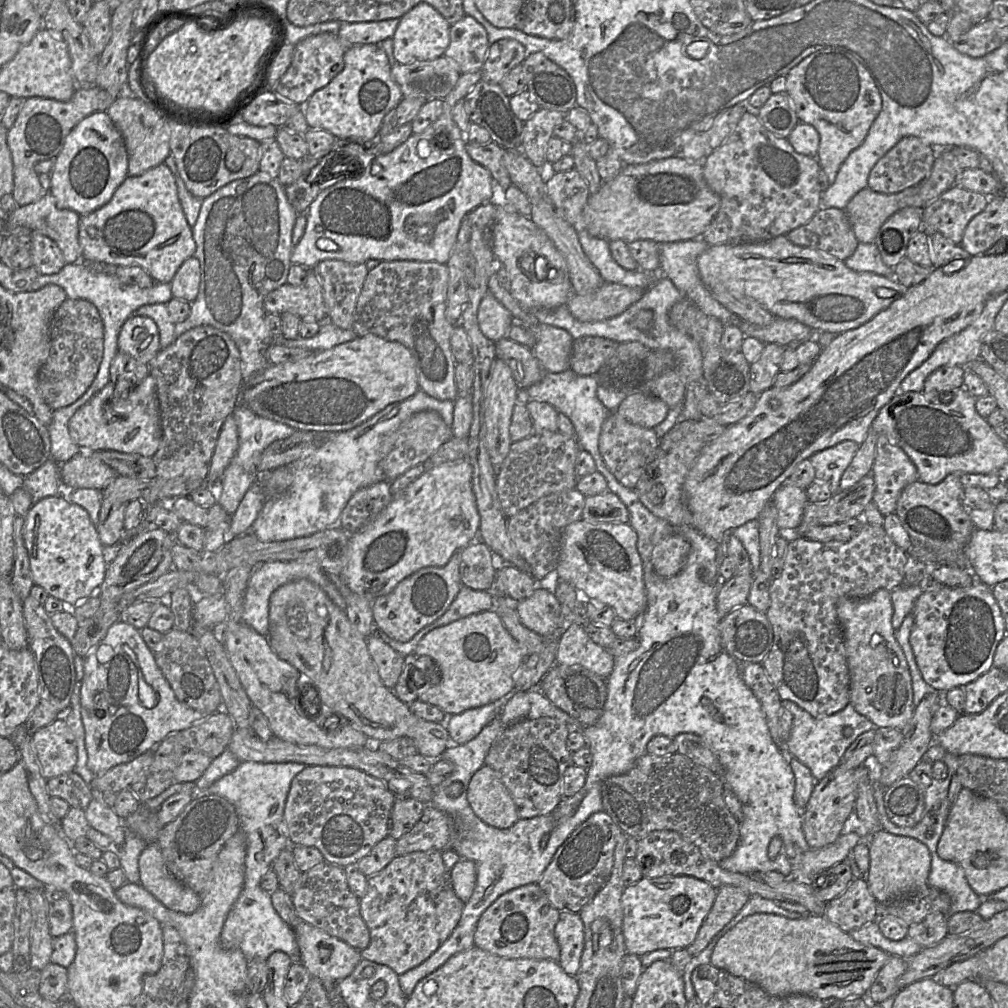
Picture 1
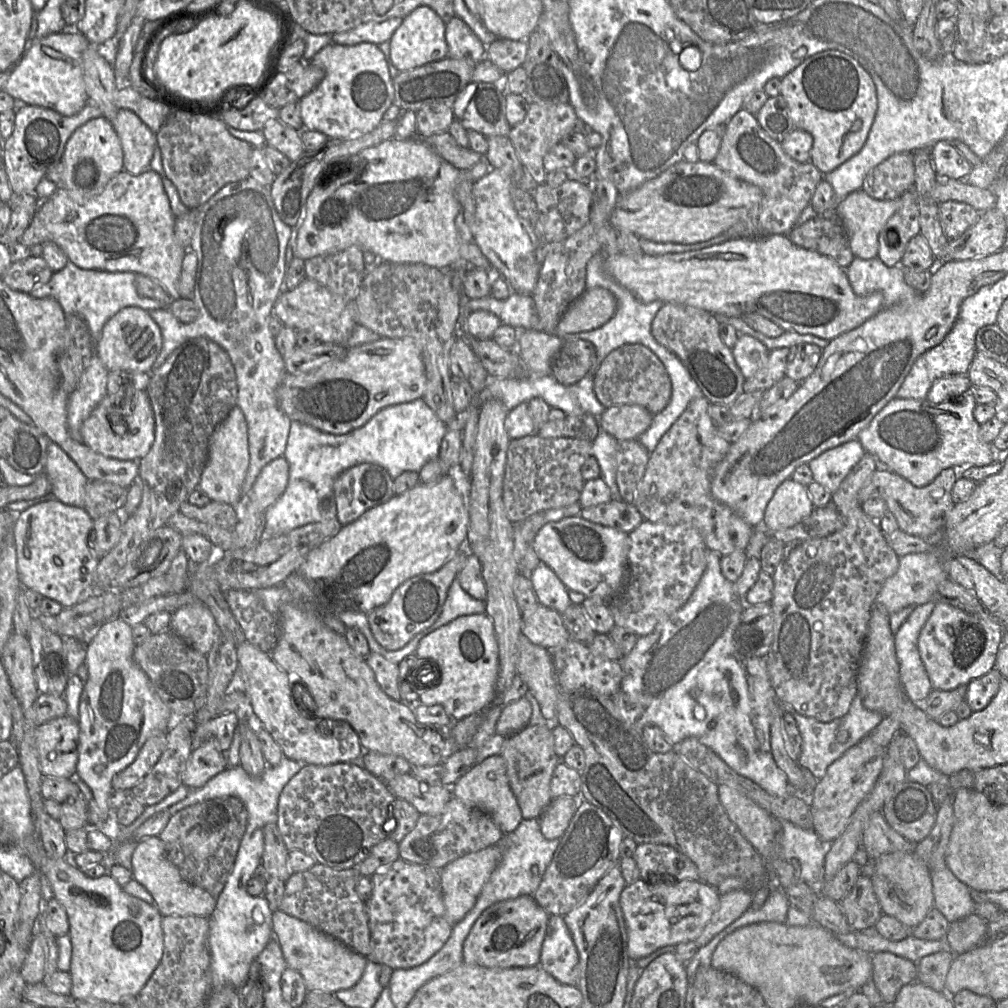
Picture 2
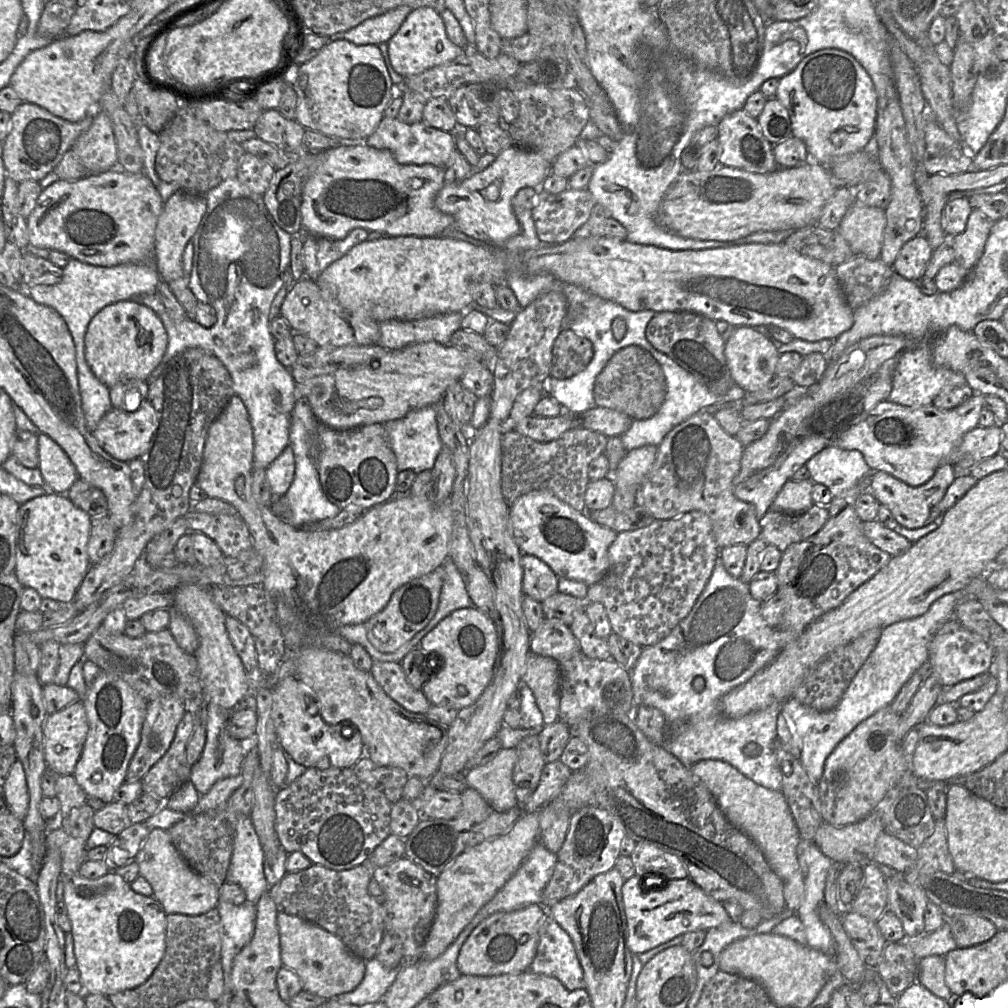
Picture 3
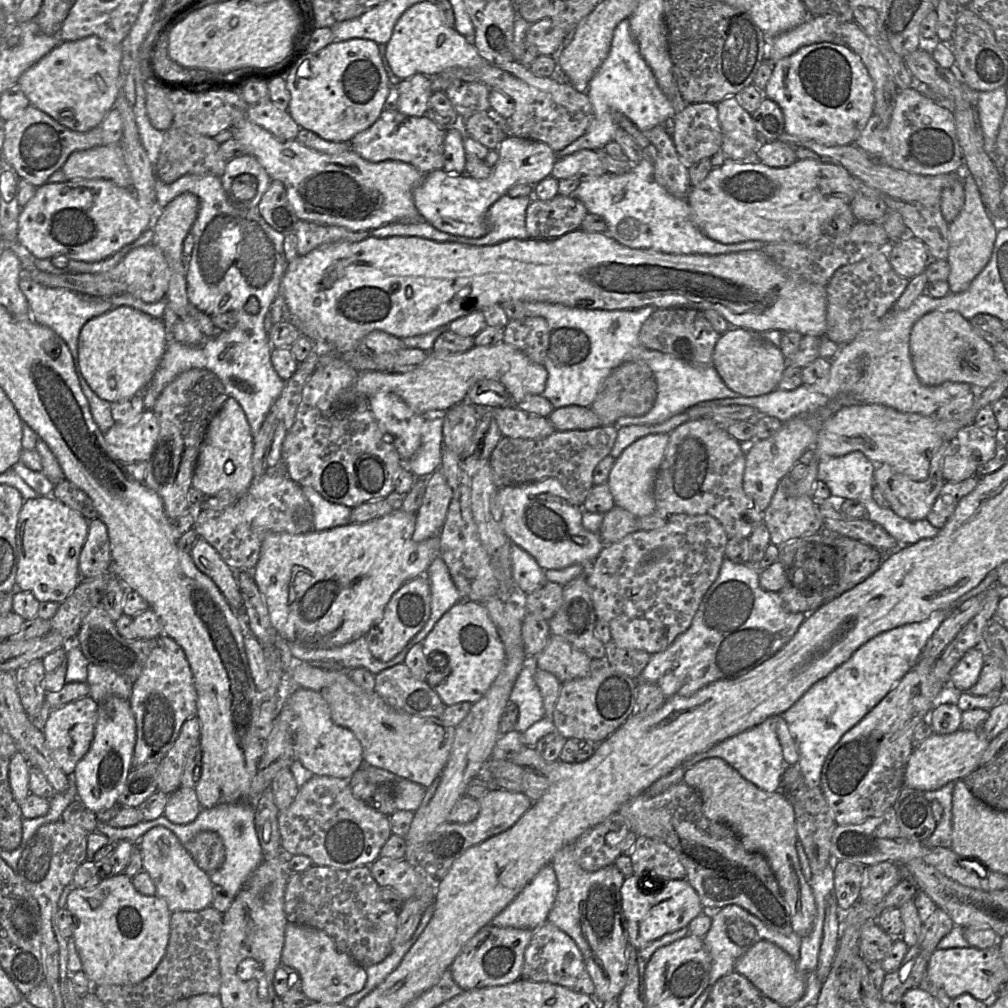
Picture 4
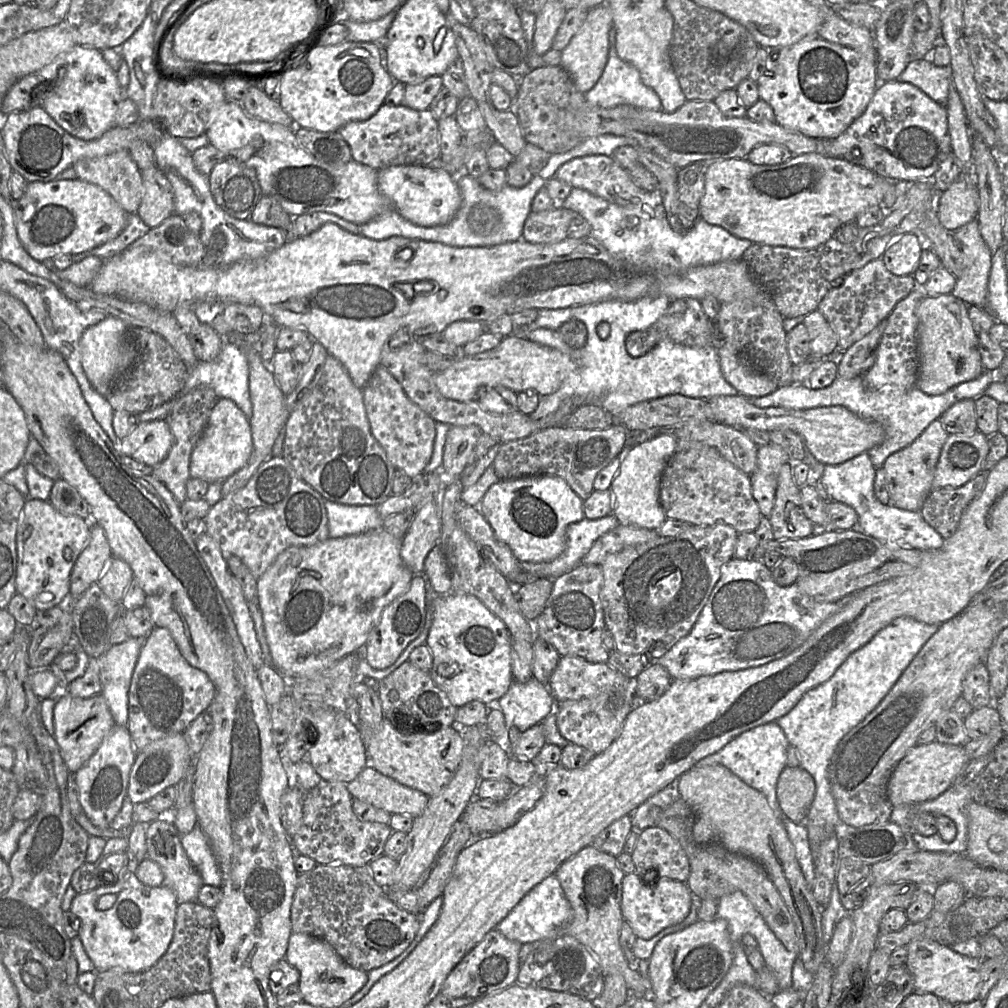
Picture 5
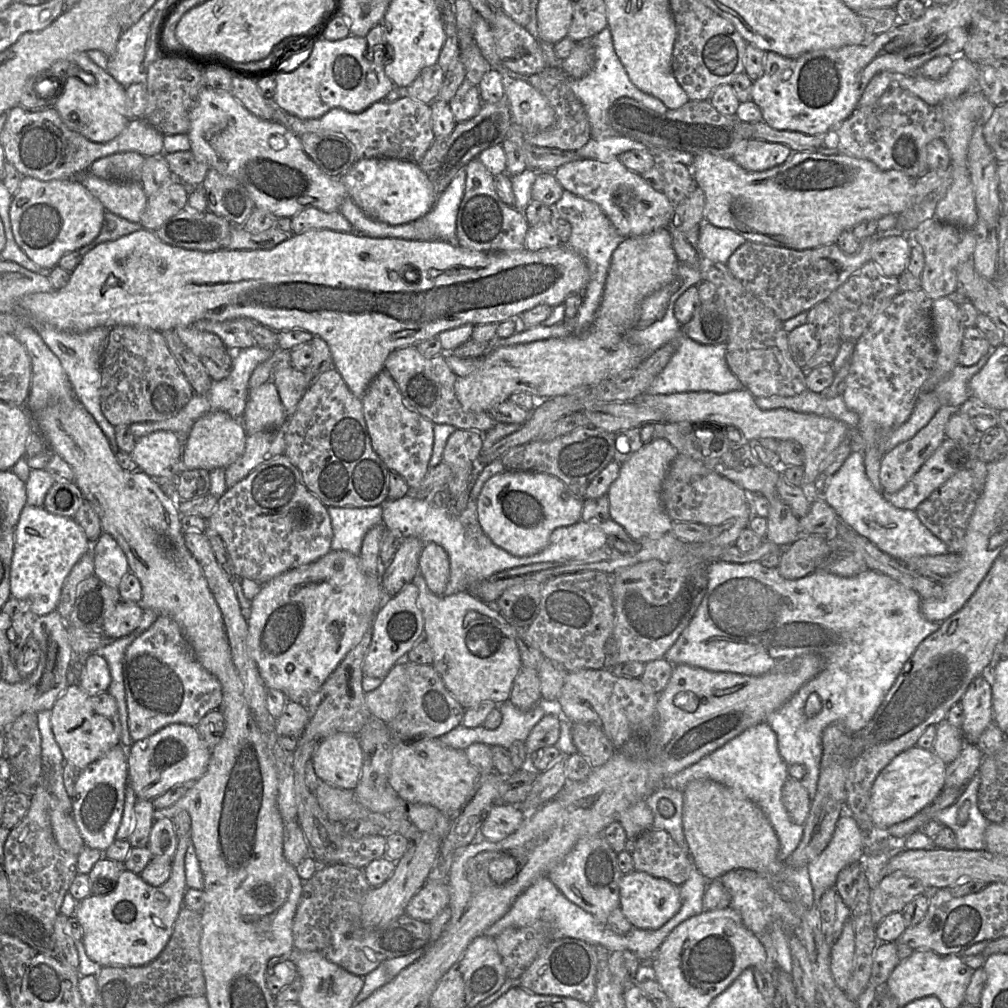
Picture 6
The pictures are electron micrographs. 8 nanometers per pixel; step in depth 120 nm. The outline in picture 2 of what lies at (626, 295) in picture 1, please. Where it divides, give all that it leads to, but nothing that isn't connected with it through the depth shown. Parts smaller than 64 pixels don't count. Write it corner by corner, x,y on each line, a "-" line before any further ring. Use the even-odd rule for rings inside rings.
607,289
586,290
562,315
554,334
587,332
606,324
616,313
617,300

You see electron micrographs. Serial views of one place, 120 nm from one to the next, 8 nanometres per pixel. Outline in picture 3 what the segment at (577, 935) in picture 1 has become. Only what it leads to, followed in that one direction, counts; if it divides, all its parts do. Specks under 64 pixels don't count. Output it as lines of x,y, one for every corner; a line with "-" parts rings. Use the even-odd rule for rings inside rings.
549,915
541,923
536,955
529,971
556,978
568,991
585,989
583,970
571,938

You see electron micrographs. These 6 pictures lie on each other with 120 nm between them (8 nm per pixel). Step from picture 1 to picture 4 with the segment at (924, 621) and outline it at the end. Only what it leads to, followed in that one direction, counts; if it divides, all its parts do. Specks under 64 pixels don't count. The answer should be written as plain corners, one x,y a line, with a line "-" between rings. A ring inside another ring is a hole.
982,647
969,650
951,670
949,684
961,692
968,691
977,682
984,662

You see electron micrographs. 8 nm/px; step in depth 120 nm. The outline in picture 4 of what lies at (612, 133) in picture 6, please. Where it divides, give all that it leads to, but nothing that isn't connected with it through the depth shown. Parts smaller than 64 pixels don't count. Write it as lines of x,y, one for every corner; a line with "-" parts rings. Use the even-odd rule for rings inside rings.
628,19
616,26
609,54
591,79
586,94
603,121
608,121
610,117
612,122
616,122
616,117
623,115
643,132
657,125
669,127
676,114
673,105
659,88
651,68
641,56

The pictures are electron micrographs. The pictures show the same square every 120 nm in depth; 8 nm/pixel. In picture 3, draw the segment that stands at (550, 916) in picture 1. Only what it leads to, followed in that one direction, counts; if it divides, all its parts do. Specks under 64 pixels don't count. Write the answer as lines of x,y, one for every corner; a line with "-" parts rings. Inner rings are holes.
531,904
512,912
497,912
481,921
467,937
457,959
461,976
499,976
529,970
539,940
539,929
547,910

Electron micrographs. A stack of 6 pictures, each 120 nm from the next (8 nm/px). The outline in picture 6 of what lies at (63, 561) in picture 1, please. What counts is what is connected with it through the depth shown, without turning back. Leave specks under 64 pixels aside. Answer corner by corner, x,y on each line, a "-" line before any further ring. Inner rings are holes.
26,505
15,527
10,569
11,597
26,605
35,617
56,610
64,582
92,543
74,518
53,515
43,507

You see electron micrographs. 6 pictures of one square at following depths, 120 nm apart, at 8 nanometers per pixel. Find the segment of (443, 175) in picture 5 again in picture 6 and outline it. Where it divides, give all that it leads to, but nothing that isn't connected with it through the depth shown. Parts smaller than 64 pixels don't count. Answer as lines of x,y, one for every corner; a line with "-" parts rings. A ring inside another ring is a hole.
391,158
357,160
340,176
348,197
365,214
390,225
414,222
431,211
436,193
426,174
415,162

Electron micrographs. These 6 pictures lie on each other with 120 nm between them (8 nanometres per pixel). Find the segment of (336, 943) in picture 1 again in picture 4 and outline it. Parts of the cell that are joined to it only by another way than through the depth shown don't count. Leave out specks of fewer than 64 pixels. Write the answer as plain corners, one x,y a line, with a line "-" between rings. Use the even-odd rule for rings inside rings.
291,922
285,926
281,963
300,974
300,991
312,1002
342,1003
348,996
361,991
367,981
366,969
339,951
329,935
319,929

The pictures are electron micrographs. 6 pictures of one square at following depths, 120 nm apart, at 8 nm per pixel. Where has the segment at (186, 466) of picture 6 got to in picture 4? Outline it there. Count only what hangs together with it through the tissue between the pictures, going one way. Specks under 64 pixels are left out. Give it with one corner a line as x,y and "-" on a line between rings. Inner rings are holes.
229,397
211,420
200,447
192,486
205,496
214,496
229,491
237,497
243,496
254,480
252,454
254,437
240,404

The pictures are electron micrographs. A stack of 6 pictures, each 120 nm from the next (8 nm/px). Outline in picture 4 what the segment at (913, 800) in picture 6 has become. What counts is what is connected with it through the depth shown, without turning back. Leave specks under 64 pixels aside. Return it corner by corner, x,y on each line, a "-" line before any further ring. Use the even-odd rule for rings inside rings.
982,728
974,731
959,729
944,735
932,733
910,755
904,775
904,786
918,791
934,791
948,782
962,780
981,766
982,755
989,743

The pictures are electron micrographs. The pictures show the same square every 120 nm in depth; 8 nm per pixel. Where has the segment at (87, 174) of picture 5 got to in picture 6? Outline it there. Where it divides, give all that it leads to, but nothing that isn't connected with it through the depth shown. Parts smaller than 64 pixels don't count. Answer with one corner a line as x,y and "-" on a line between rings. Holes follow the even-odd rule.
90,172
81,177
81,182
106,211
130,222
141,221
148,199
141,182
106,180

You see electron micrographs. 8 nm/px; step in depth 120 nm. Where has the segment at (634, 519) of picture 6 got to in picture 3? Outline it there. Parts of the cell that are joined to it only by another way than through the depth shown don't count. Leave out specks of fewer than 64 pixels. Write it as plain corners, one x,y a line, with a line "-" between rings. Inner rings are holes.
646,445
626,452
613,473
615,487
640,487
653,465
658,446

